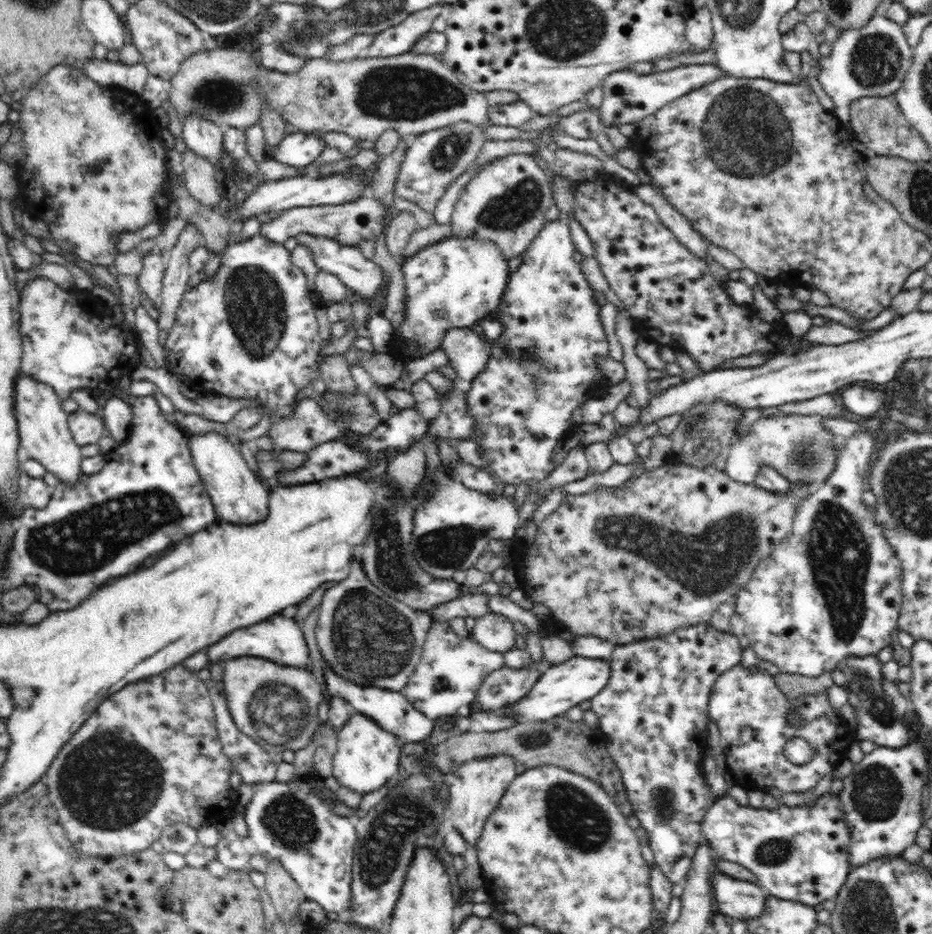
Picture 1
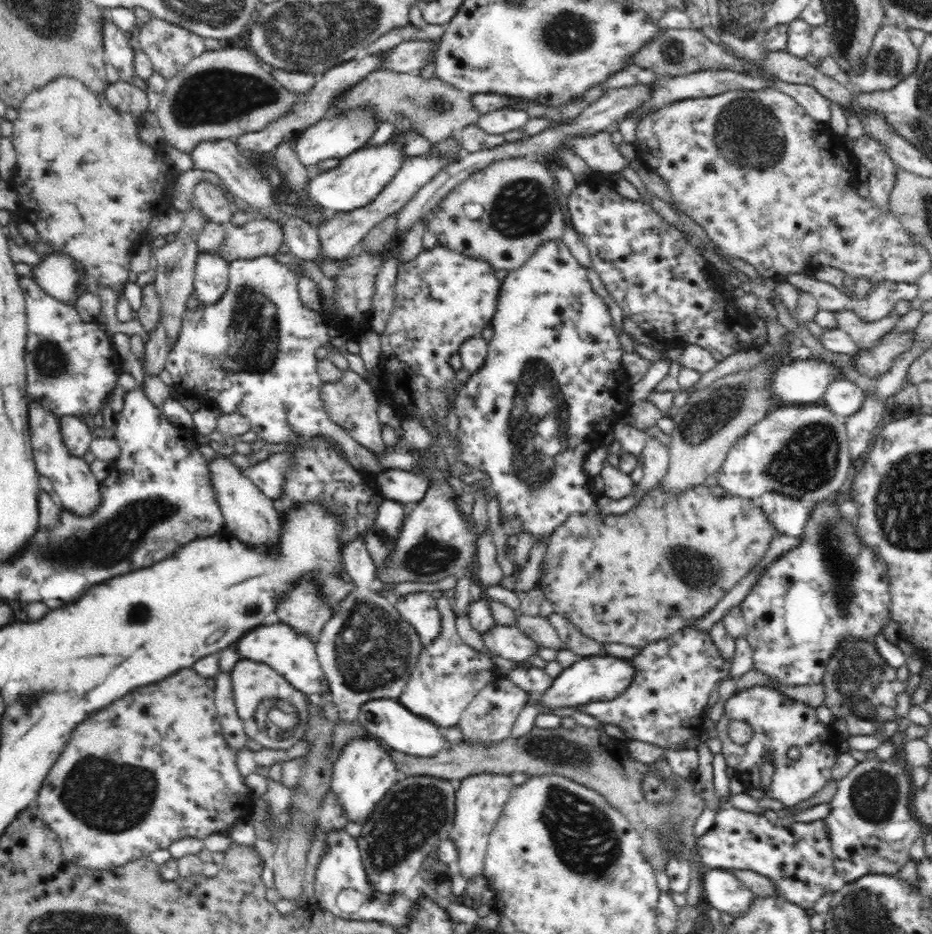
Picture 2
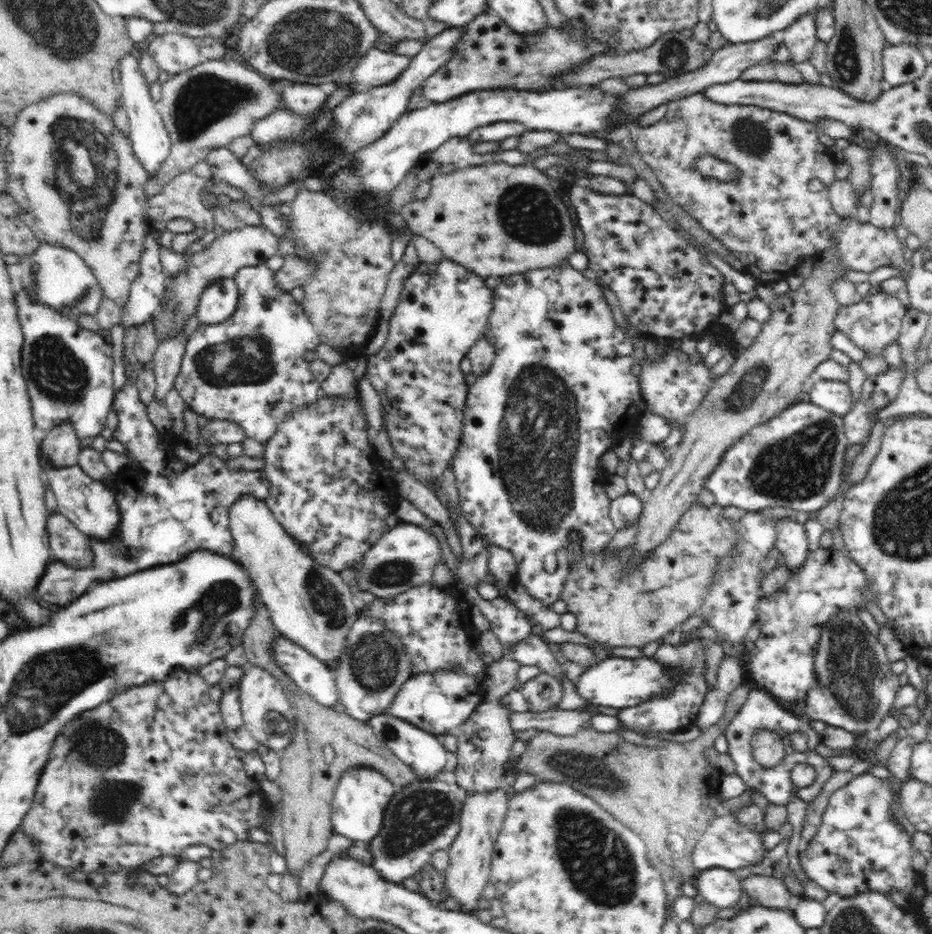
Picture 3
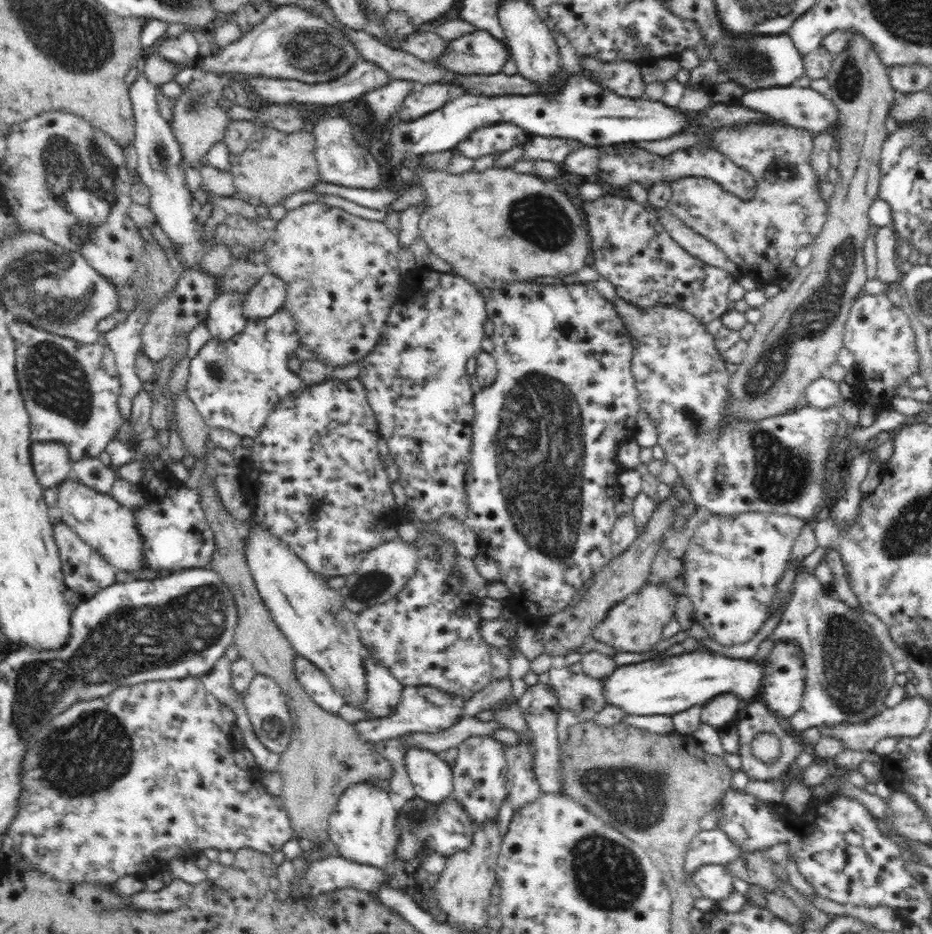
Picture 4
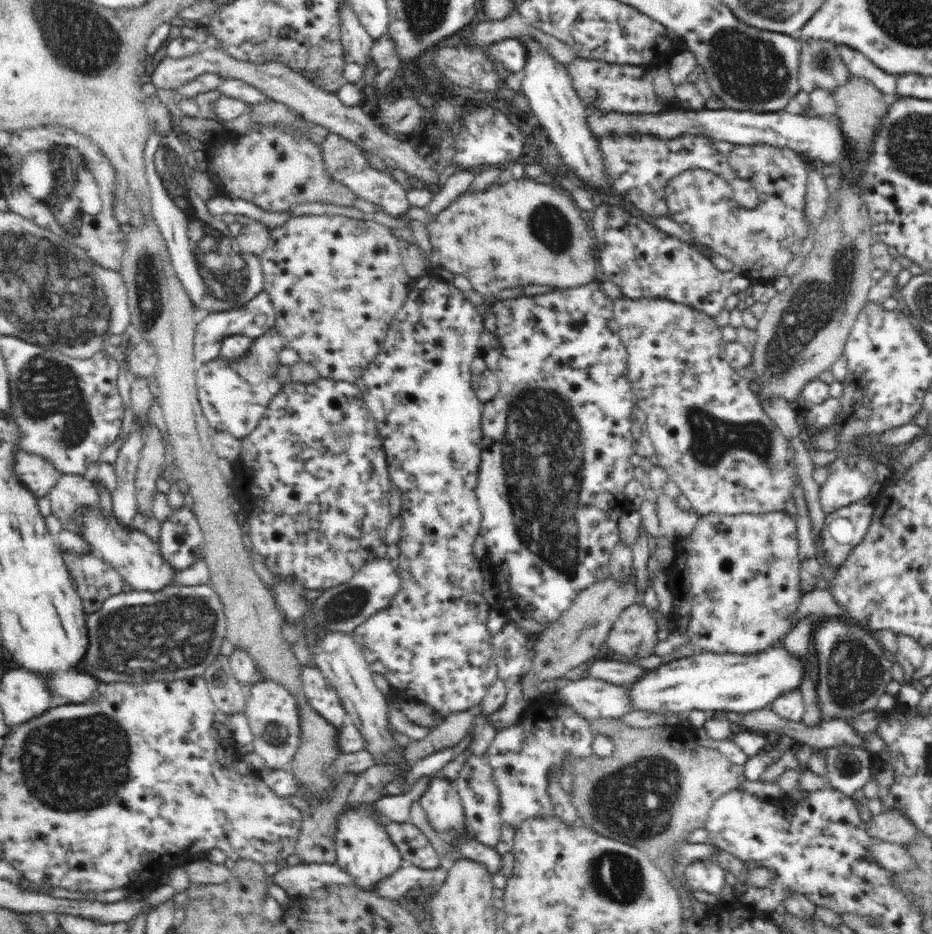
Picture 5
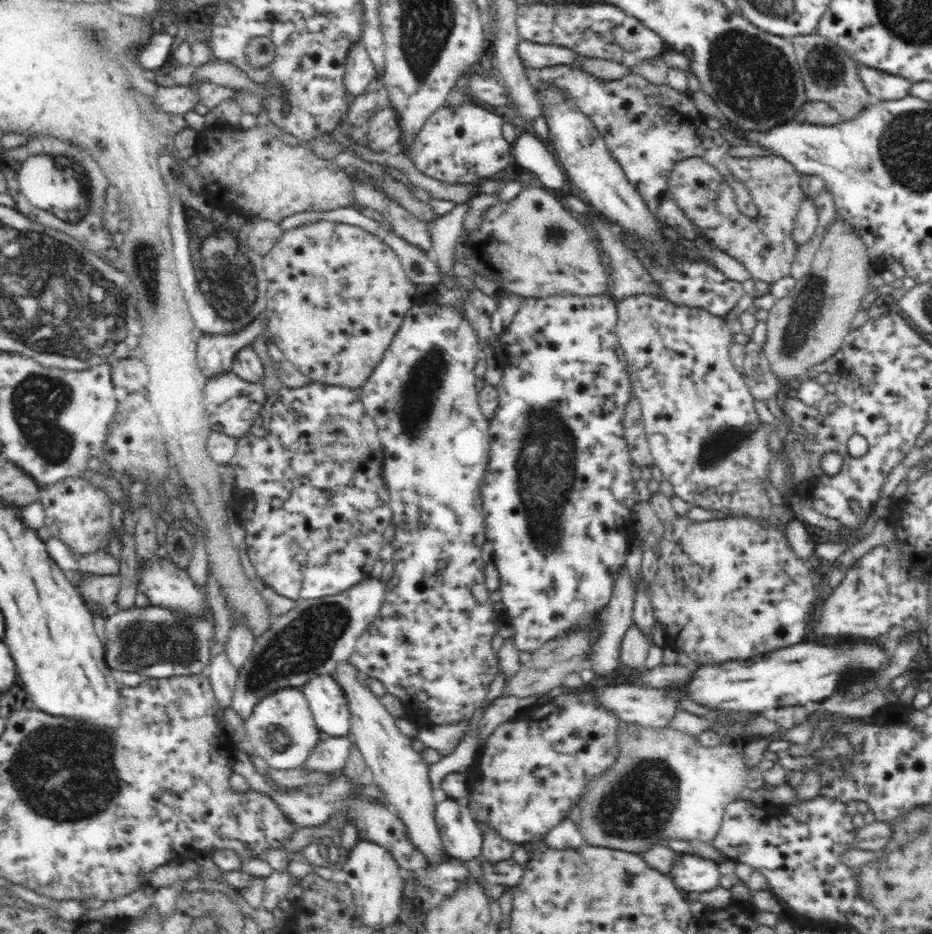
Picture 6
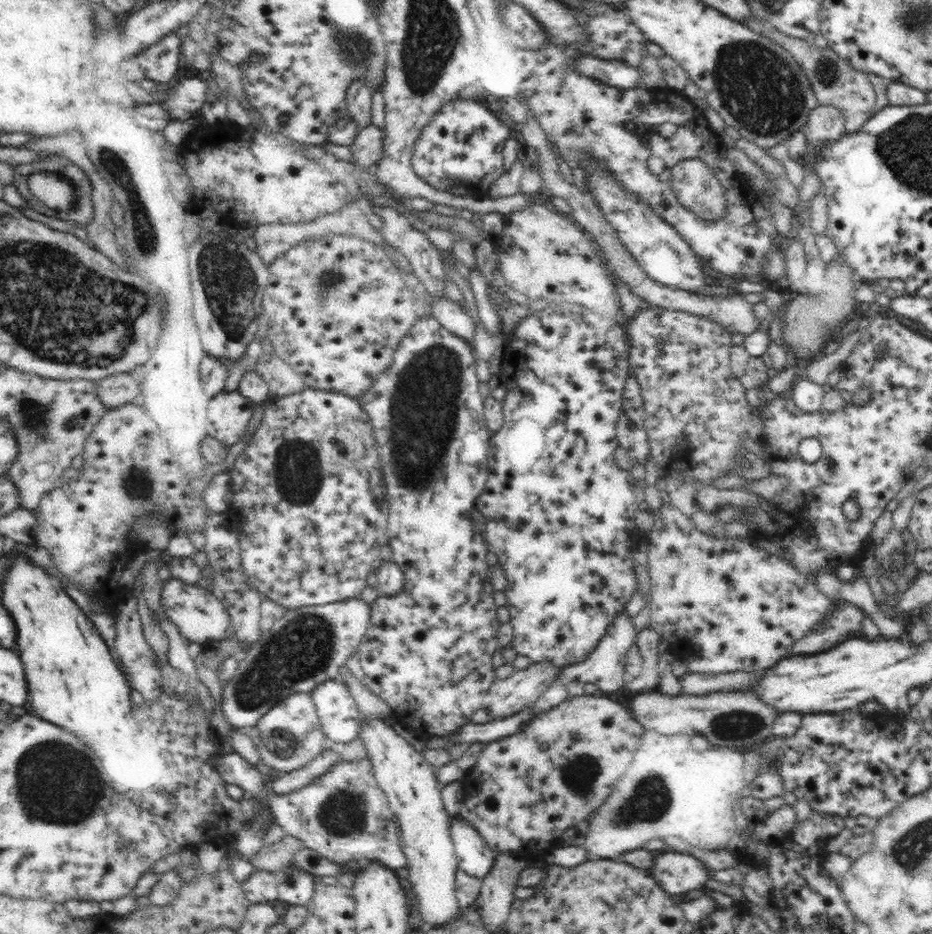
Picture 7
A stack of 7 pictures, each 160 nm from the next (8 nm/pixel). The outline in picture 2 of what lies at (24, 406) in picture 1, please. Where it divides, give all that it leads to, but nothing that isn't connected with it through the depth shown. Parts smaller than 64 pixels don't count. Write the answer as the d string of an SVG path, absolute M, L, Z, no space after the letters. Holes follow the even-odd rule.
M31 400L28 404L28 426L30 427L30 443L32 443L36 470L42 476L50 479L53 491L58 494L62 507L78 516L90 516L100 500L100 481L90 470L90 465L82 459L68 453L63 445L59 417L44 408L37 400Z

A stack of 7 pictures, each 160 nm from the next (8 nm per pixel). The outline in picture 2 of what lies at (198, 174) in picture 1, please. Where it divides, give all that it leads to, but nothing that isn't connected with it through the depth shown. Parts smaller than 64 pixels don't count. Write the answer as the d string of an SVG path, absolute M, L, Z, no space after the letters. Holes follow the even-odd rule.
M201 181L194 188L195 205L208 221L225 226L234 214L233 205L229 203L220 187Z

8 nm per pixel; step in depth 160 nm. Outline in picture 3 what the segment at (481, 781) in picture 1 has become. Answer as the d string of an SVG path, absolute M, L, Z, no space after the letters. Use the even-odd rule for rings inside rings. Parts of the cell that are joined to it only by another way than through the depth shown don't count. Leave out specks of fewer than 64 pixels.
M501 786L492 793L468 793L462 806L460 832L447 849L449 861L447 869L444 870L444 892L469 913L477 910L482 890L490 880L494 842L508 812L509 799Z

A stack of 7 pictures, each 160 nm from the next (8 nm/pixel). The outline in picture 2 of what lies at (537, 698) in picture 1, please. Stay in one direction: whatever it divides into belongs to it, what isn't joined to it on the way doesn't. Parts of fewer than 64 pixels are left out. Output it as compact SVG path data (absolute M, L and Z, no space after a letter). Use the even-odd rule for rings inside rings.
M601 655L584 657L583 660L572 664L553 680L552 687L542 696L539 696L541 708L554 712L558 708L577 707L592 702L606 702L620 697L634 681L636 668L626 659L614 656Z

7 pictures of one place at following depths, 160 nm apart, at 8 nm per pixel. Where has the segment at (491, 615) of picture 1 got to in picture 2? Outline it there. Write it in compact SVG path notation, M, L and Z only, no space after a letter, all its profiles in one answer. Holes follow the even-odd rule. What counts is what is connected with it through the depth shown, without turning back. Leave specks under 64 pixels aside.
M494 624L492 630L482 634L484 647L493 656L524 664L531 656L538 655L539 645L516 625Z

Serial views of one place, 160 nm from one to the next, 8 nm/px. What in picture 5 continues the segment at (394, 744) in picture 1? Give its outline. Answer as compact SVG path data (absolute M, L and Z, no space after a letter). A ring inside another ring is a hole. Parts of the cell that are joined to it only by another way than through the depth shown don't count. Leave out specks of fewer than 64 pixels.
M360 804L358 808L345 808L336 818L336 834L333 835L337 863L353 878L360 889L372 891L376 884L392 876L405 865L400 851L385 831L385 818L370 810L372 804Z

